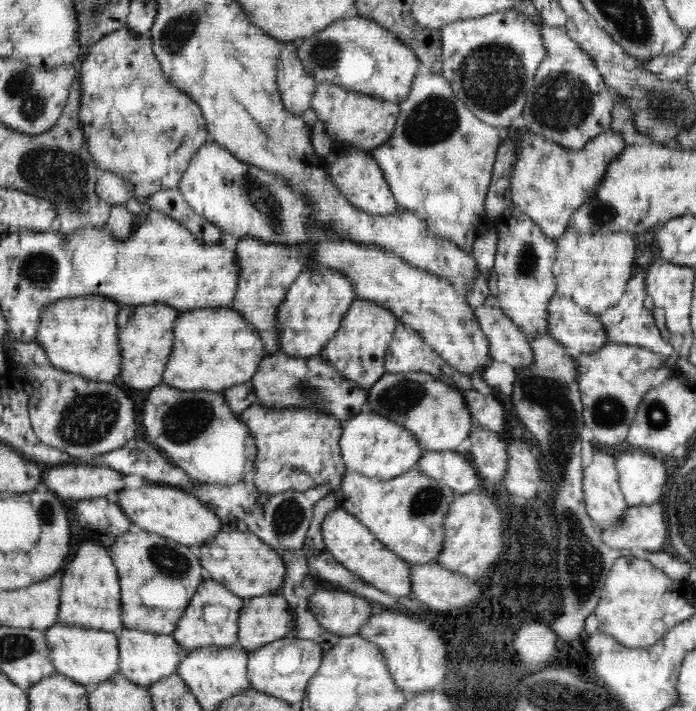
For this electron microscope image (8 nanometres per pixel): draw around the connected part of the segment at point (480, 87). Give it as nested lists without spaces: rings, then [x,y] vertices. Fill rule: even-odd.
[[[514,9],[459,20],[440,28],[443,62],[440,73],[449,82],[456,96],[464,101],[482,122],[504,129],[520,120],[520,114],[527,101],[527,93],[531,90],[536,71],[547,53],[539,31],[540,27],[525,14]]]

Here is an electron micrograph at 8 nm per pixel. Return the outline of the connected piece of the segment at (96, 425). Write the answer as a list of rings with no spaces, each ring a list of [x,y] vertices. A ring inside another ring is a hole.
[[[36,340],[24,343],[14,342],[15,353],[7,356],[8,362],[23,365],[23,378],[19,380],[24,392],[29,394],[29,418],[36,436],[49,447],[58,448],[73,458],[92,458],[98,454],[106,454],[118,448],[127,446],[128,440],[136,438],[136,420],[134,401],[130,391],[122,387],[118,382],[92,382],[79,375],[62,372],[52,366],[44,349]]]

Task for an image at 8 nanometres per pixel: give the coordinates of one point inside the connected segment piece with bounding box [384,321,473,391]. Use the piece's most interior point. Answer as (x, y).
(407, 351)

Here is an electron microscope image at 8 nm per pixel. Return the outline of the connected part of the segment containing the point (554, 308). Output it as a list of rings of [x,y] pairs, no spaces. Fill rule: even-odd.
[[[558,292],[548,301],[547,321],[547,335],[572,356],[598,352],[610,343],[598,315],[583,310]]]

